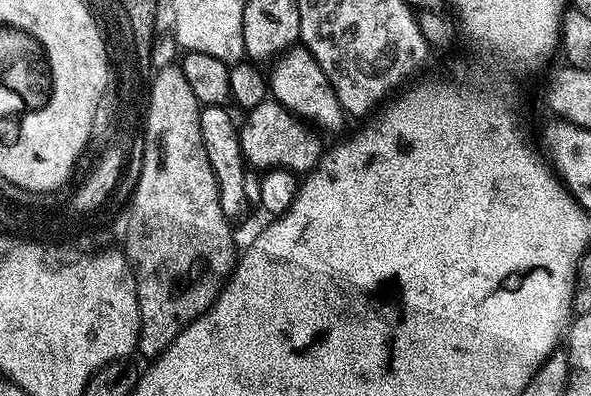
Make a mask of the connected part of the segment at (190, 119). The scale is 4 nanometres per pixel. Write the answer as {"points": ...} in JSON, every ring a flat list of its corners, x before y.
{"points":[[181,66,164,68,153,76,144,107,144,136,142,168,129,200,130,220,124,223,124,234,125,256,134,268,140,309,136,351,146,361,153,361,166,352,187,325,216,302,234,270,236,250,230,232,231,220,220,205,218,182,200,137,200,104,188,81,184,81]]}

